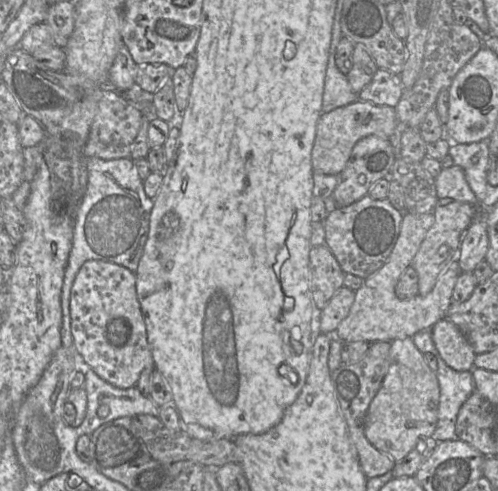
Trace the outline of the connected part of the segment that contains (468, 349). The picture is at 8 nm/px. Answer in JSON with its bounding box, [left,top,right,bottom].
[432,318,476,371]

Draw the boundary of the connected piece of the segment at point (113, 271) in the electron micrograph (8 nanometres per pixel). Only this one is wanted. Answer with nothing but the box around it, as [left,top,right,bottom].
[70,260,154,388]

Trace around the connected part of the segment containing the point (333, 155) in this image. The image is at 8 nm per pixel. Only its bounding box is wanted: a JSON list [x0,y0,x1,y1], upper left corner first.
[311,100,400,175]

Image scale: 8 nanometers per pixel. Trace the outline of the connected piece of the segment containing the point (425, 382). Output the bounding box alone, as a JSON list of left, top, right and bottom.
[365,337,439,462]

